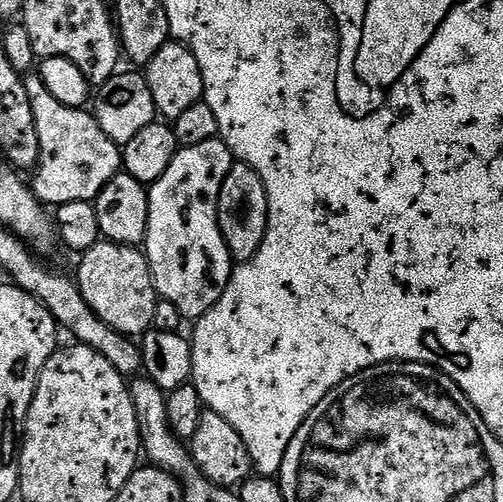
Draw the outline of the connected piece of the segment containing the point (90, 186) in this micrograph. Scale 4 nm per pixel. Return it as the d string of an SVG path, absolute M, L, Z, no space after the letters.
M29 74L24 79L24 88L30 97L40 142L40 161L34 168L33 179L30 179L32 192L45 205L95 201L100 190L115 175L121 174L121 144L110 141L110 137L102 133L95 115L78 107L67 107L56 100L50 89L42 85L39 74Z

